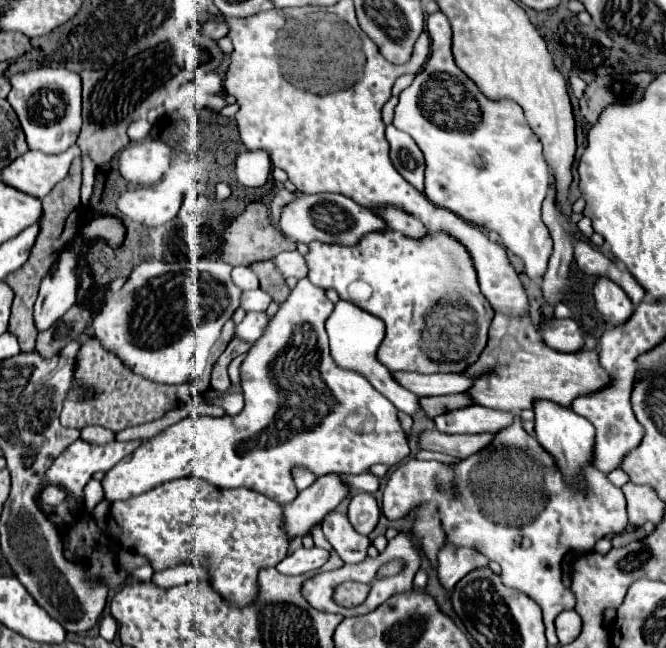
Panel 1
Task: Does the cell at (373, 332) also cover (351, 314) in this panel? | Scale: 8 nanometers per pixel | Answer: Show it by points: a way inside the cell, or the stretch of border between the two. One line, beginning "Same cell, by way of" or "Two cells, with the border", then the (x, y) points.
Same cell, by way of (360, 327)

